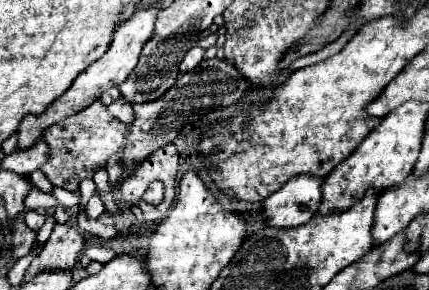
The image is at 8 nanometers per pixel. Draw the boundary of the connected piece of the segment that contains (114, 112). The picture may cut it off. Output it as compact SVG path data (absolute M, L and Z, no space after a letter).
M123 98L115 100L113 104L109 104L109 106L107 106L107 110L109 110L109 114L111 114L111 116L115 116L115 118L117 118L119 122L123 122L123 124L131 124L131 122L133 122L133 118L135 118L133 108L131 108Z

